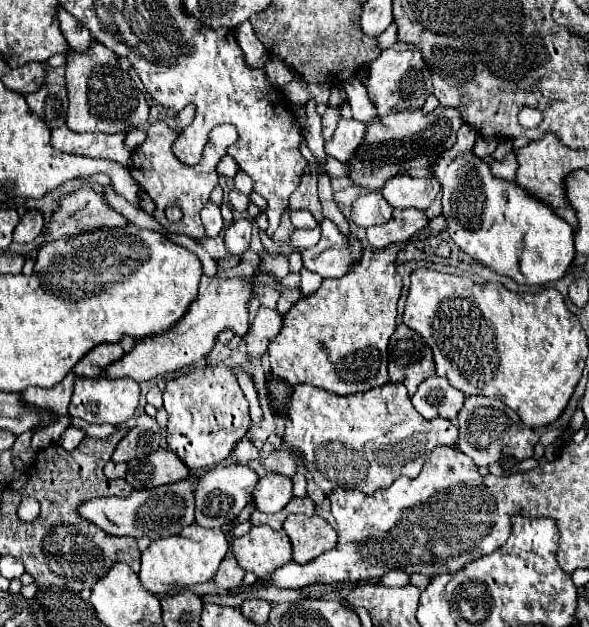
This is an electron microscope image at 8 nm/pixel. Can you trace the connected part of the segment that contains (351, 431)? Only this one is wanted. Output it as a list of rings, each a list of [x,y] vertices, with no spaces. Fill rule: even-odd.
[[[298,384],[292,390],[282,448],[260,458],[264,470],[292,476],[298,462],[314,476],[320,490],[338,488],[374,494],[388,488],[398,476],[416,478],[426,456],[438,446],[454,446],[456,426],[446,418],[424,420],[412,406],[404,384],[384,384],[370,392],[338,396]]]

